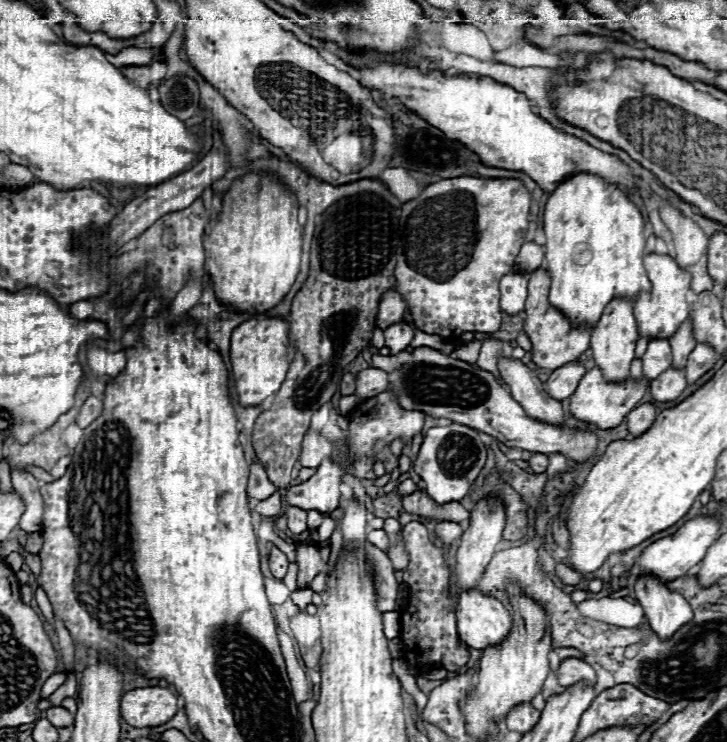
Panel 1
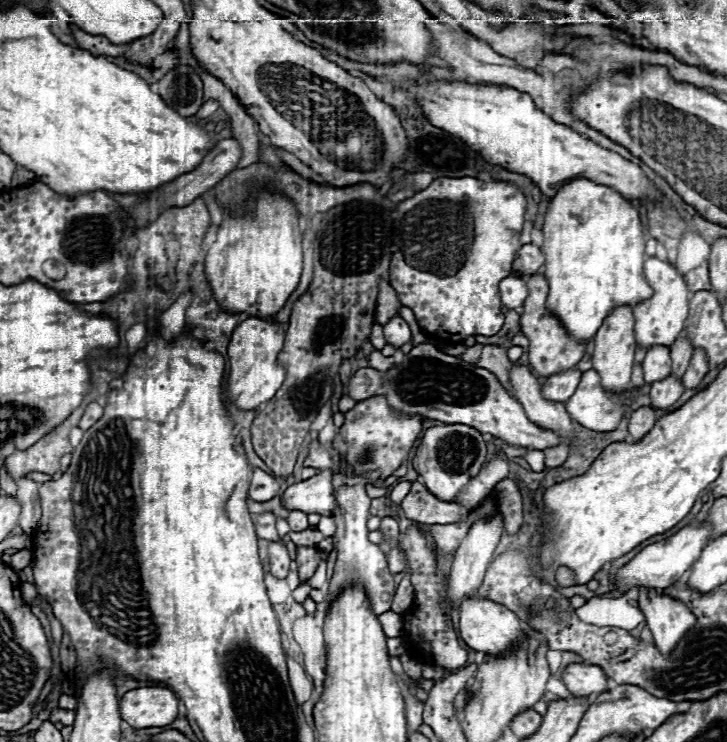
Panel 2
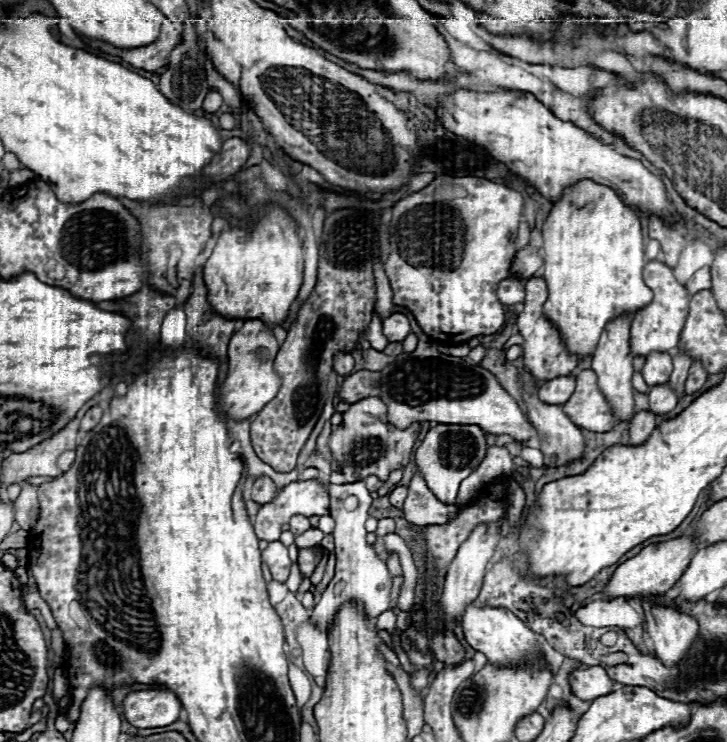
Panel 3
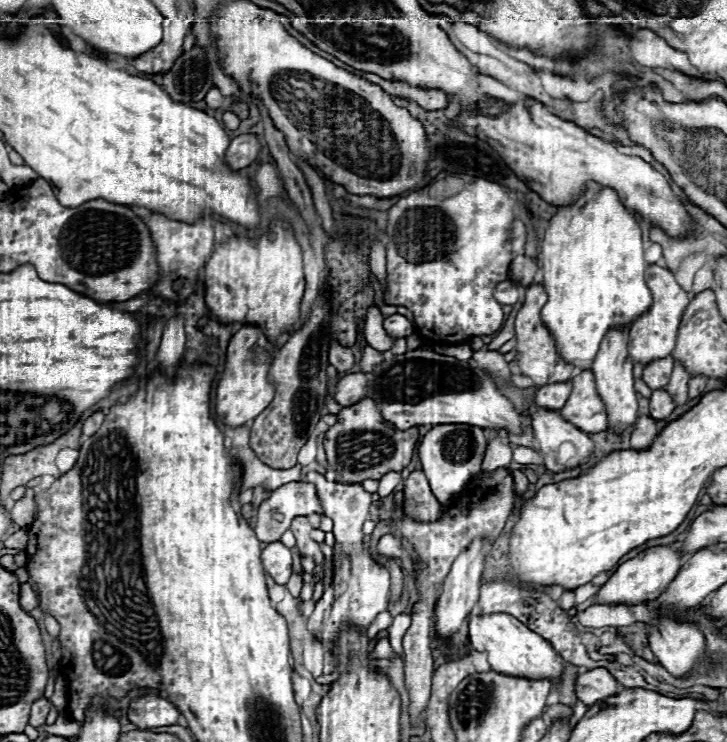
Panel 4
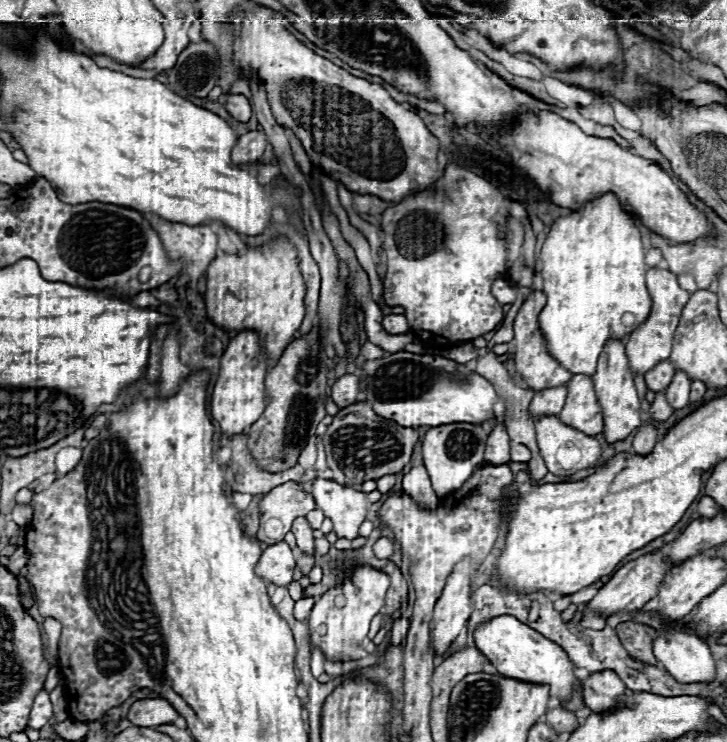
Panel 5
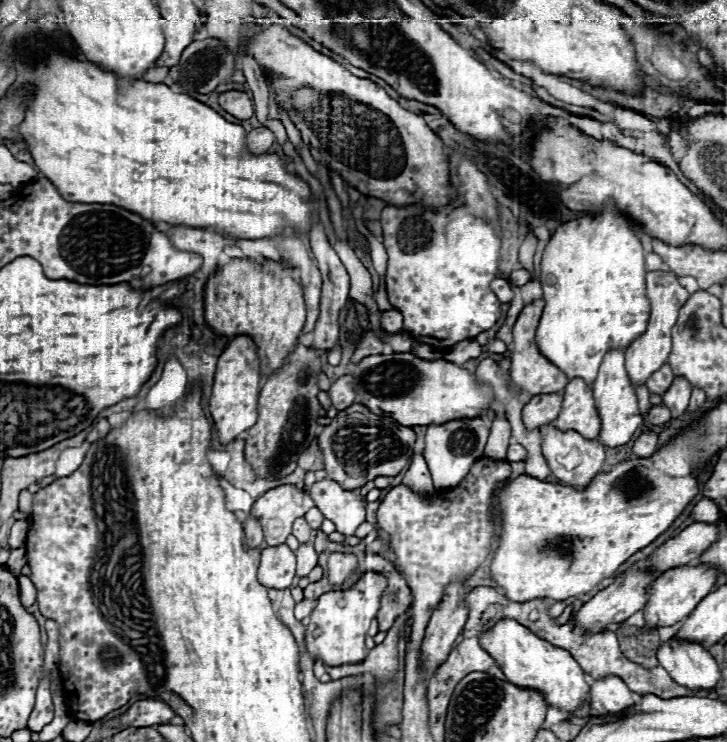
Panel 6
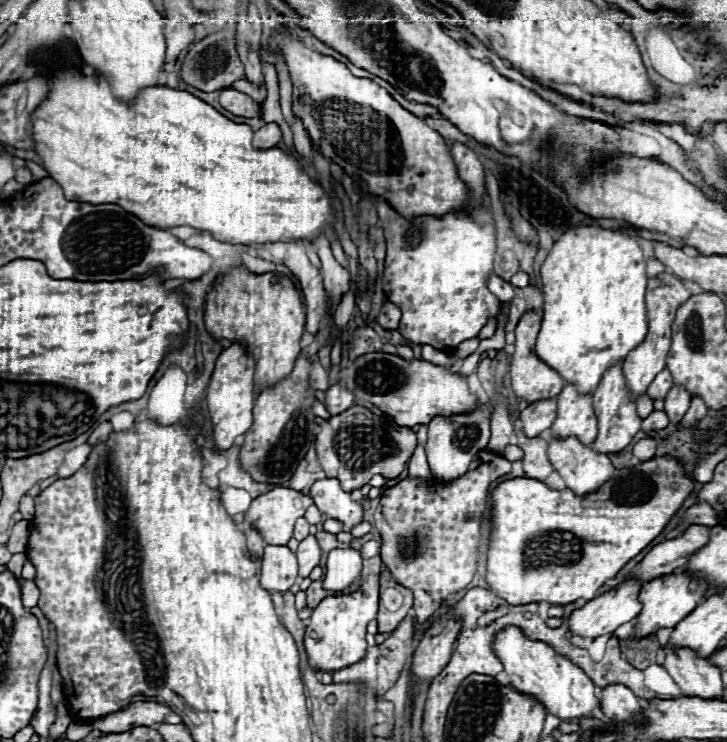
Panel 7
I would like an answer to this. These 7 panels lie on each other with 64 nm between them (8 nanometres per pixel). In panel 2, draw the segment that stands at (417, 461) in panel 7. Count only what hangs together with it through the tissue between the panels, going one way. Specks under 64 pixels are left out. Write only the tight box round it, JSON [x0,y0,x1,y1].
[400,480,468,524]

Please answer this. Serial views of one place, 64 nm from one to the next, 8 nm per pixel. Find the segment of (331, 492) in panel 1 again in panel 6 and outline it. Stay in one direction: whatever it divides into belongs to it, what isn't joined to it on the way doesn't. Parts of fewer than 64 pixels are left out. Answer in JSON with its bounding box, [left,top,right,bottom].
[250,484,314,546]

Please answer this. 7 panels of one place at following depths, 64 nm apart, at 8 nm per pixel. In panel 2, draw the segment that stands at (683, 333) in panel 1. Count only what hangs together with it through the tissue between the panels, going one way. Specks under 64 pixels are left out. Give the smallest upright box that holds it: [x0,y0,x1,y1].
[670,334,694,380]

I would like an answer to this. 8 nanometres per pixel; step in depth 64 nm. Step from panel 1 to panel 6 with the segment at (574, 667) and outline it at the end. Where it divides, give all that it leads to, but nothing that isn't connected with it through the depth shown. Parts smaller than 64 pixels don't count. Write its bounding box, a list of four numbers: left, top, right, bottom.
[590,676,636,716]

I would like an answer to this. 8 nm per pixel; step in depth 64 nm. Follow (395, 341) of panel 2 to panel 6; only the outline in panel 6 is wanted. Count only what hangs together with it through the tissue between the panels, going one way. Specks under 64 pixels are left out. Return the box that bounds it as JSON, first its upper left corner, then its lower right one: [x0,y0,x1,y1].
[380,308,402,334]

